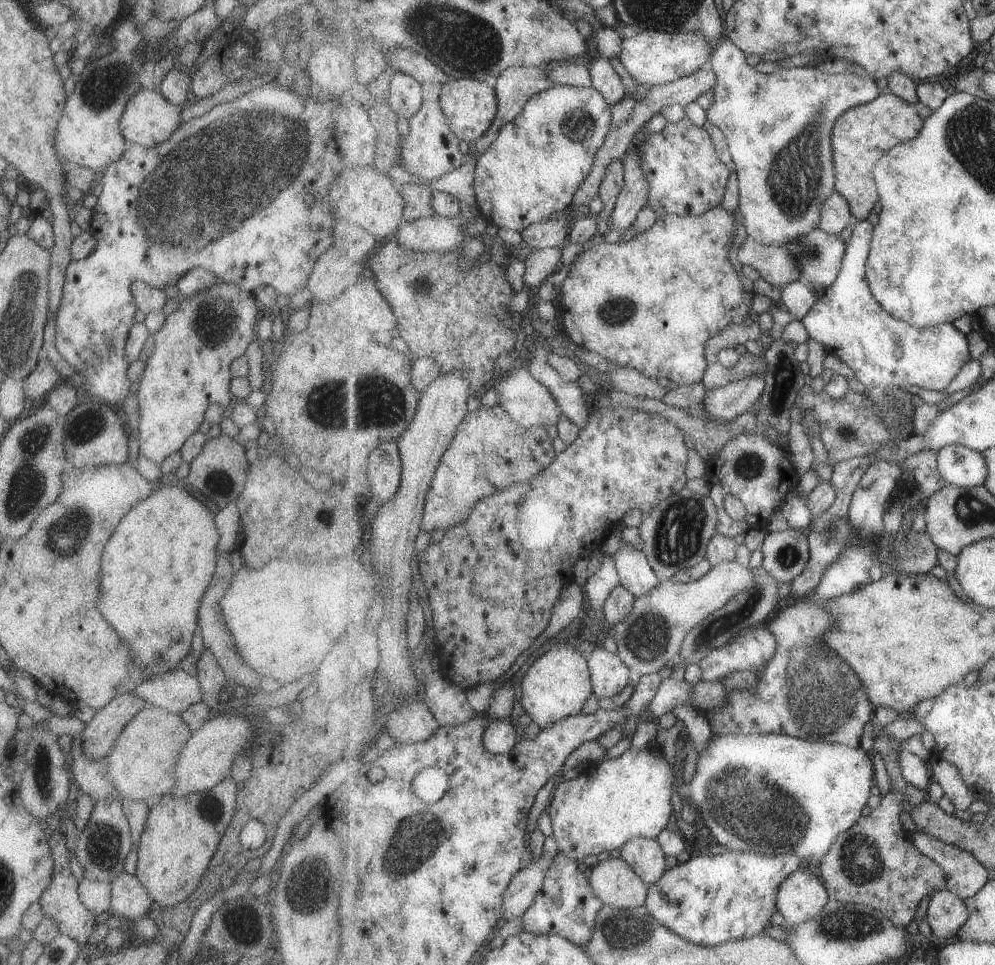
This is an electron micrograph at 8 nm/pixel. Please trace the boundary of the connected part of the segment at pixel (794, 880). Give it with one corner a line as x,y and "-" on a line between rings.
804,869
793,872
777,892
777,910
787,925
815,918
829,901
823,882

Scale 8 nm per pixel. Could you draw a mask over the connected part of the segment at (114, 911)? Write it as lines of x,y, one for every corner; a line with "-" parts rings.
123,871
117,878
111,880
110,886
109,914
131,922
149,916
151,902
135,875

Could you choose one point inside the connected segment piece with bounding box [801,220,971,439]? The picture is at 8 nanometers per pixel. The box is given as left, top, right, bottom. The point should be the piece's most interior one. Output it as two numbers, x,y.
883,352

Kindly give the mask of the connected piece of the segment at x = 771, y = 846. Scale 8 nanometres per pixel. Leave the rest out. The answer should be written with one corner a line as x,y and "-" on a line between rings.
713,733
706,744
705,748
699,754
695,764
695,773
684,788
684,792
688,793
690,803
697,808
699,812
703,812
703,821
707,820
708,828
711,828
713,836
719,838
719,844
725,845
730,851
746,851
769,854
771,856
779,856
779,854
791,854
795,852
801,859
809,861
818,860
831,850
833,842
843,832
847,832
853,824
857,824
857,820
863,816
863,808
867,806
871,795
876,794
876,778
875,770
873,770
873,760
871,754
865,752
861,746
851,747
843,744
825,743
821,741
813,741
790,736
789,734
717,734

